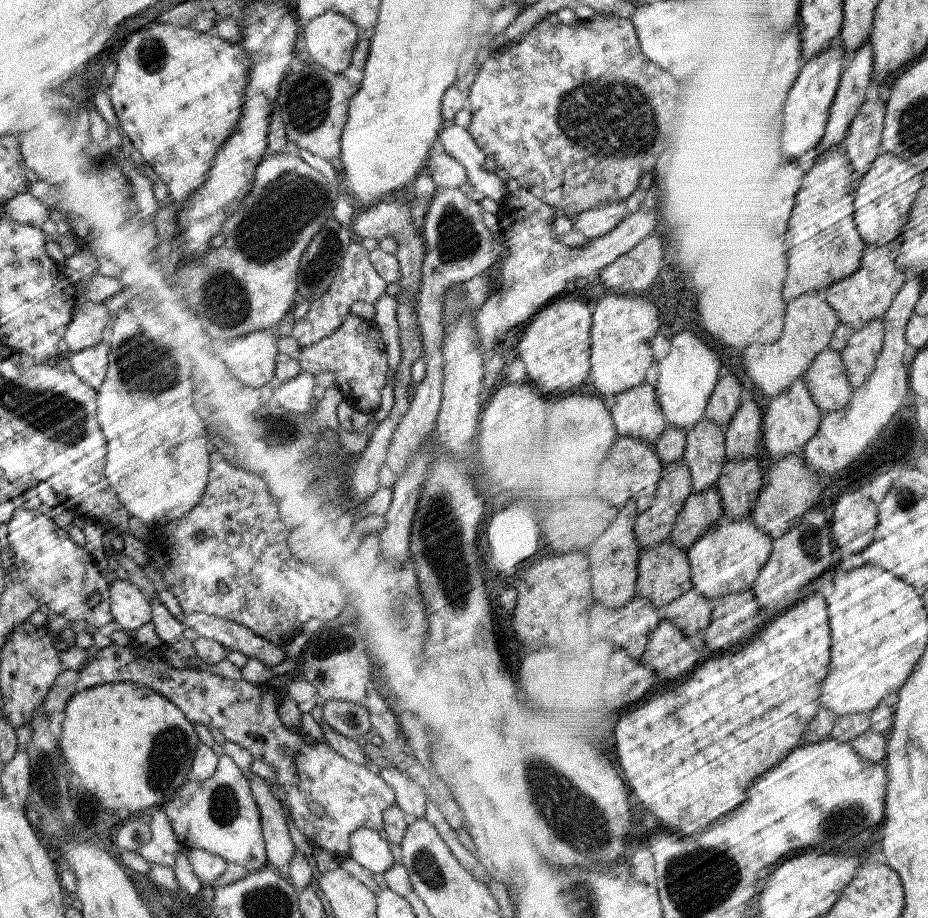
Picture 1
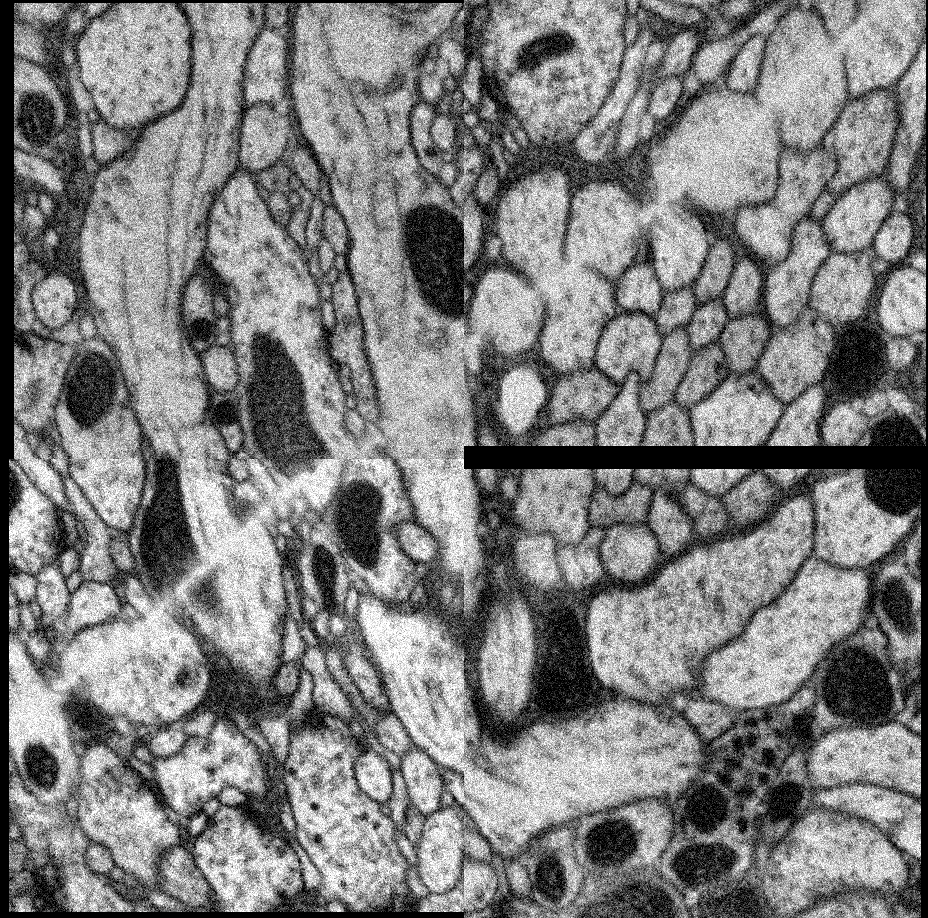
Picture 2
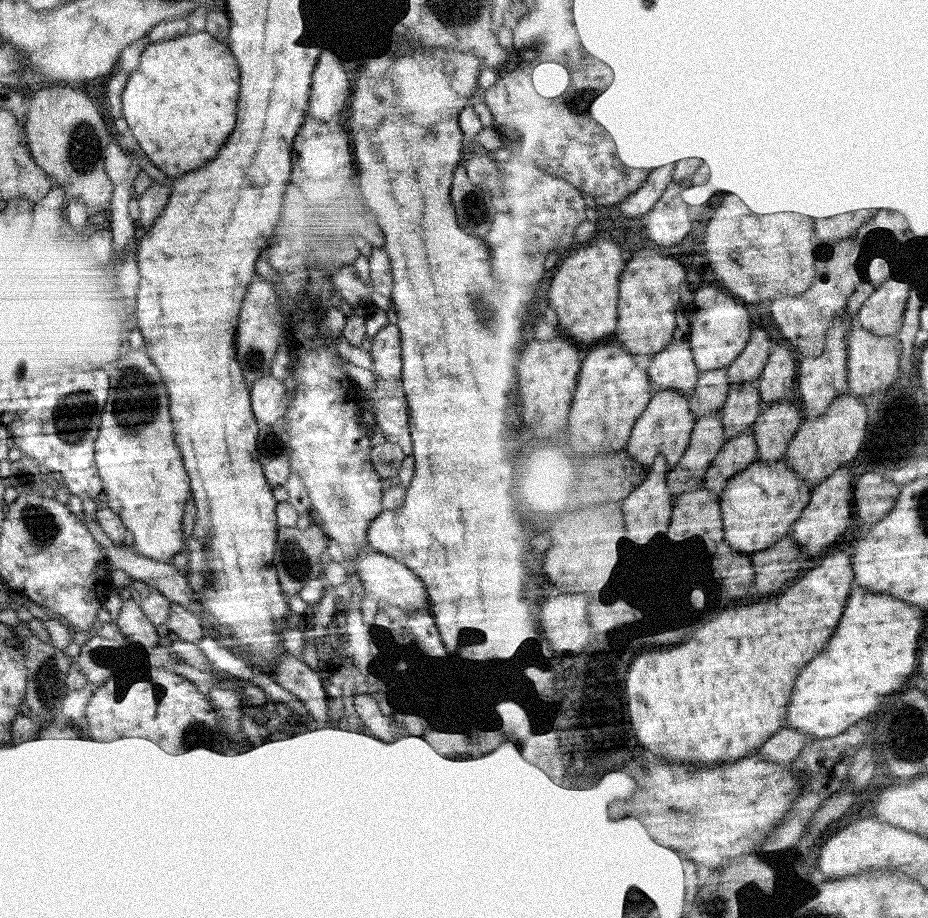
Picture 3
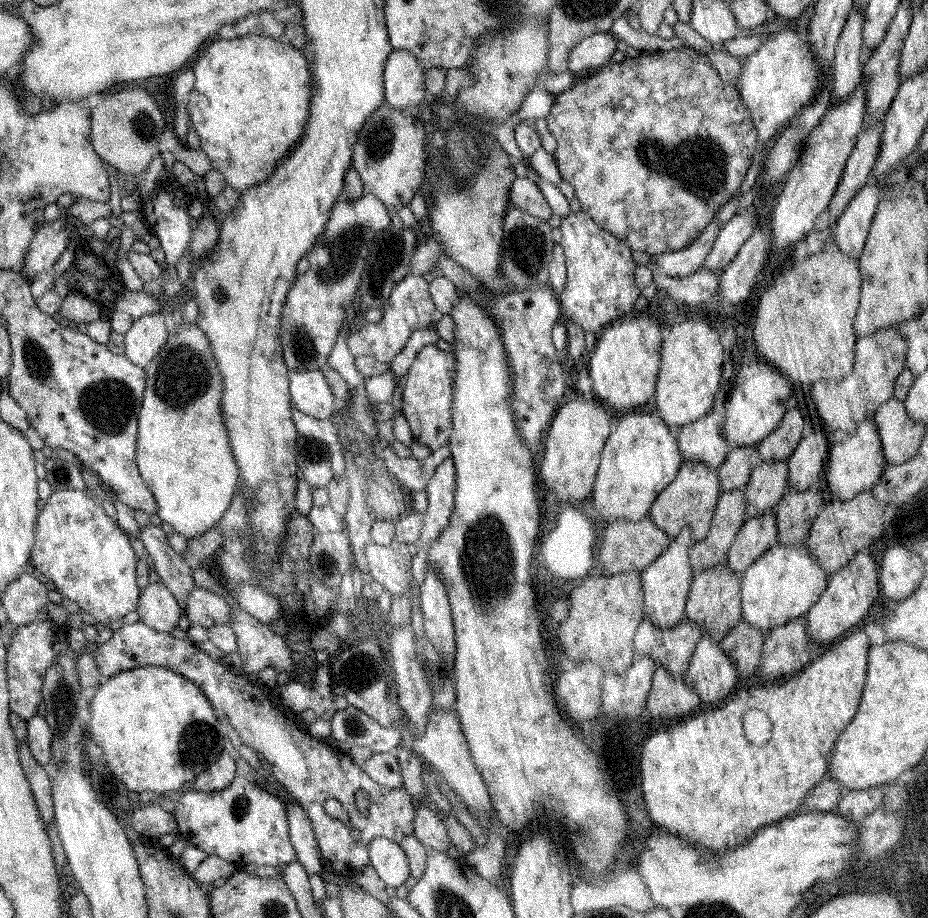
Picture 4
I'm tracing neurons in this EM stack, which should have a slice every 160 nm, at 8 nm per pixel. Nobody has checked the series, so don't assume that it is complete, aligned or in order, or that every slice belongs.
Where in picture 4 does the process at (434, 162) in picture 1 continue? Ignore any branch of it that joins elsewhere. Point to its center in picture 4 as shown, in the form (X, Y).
(525, 196)

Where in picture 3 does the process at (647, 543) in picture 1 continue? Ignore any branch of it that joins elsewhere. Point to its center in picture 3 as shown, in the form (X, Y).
(707, 439)

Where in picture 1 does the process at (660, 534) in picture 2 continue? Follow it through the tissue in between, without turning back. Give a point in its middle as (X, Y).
(671, 655)

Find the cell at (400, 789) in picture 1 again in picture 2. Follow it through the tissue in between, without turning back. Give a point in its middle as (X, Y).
(421, 772)

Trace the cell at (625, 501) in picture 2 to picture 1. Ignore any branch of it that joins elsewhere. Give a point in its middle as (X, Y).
(631, 628)

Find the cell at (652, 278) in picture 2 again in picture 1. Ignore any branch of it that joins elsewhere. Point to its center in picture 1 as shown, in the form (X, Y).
(639, 413)

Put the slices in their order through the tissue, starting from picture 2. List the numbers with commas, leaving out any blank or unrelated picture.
2, 3, 4, 1

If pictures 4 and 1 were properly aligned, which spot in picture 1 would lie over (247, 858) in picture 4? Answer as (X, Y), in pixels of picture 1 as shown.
(237, 859)

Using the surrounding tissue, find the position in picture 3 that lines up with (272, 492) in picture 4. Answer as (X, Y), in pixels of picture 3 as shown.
(239, 490)

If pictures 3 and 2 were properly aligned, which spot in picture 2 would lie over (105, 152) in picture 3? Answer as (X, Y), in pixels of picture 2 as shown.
(59, 120)

